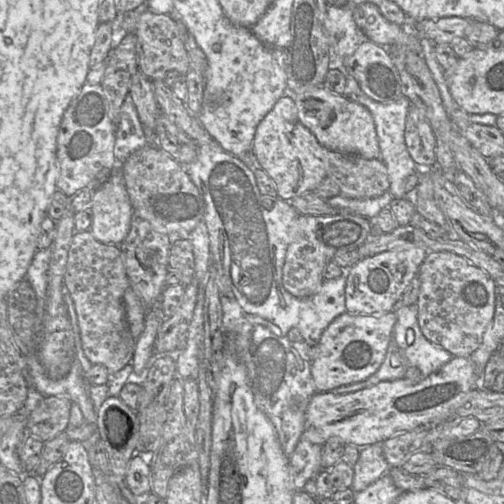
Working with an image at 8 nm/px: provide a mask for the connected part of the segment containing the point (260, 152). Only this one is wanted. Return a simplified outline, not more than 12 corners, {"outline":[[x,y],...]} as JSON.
{"outline":[[282,96],[256,128],[251,158],[278,198],[313,192],[328,149]]}

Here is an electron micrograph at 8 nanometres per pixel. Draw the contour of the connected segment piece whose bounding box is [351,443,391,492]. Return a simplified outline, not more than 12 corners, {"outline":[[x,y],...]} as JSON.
{"outline":[[382,443],[369,445],[353,465],[351,489],[359,492],[391,467]]}

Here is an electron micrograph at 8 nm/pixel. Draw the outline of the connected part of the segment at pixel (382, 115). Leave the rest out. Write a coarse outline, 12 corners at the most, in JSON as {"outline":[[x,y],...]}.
{"outline":[[346,75],[344,95],[370,112],[393,198],[415,204],[407,177],[417,164],[405,143],[411,101],[369,98]]}

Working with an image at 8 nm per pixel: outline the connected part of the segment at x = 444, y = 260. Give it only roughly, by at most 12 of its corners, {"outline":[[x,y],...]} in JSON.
{"outline":[[449,251],[419,268],[421,332],[470,357],[493,319],[496,281]]}

